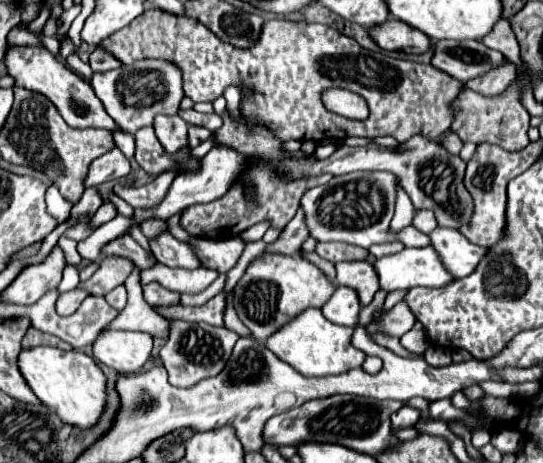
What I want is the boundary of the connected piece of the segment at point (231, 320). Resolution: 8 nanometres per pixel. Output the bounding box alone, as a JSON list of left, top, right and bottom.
[224,293,252,337]

